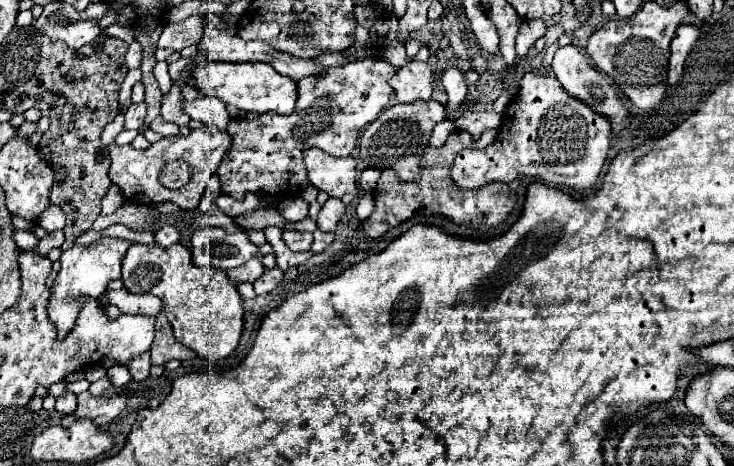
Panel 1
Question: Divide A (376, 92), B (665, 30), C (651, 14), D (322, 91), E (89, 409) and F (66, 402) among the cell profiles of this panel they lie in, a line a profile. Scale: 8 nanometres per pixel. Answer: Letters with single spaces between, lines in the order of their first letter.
A D
B C
E
F

